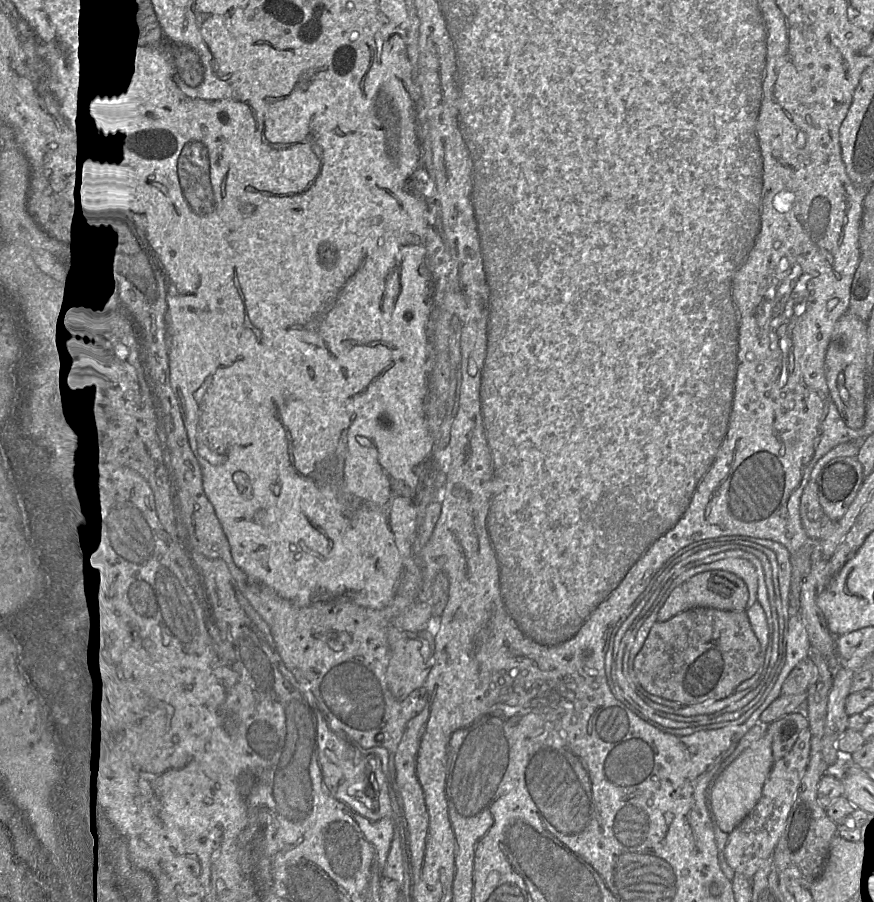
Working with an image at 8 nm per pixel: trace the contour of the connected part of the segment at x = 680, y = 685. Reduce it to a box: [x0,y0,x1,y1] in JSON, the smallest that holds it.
[633,607,763,706]

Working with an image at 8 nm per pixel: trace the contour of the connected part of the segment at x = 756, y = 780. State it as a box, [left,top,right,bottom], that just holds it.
[709,732,774,833]

